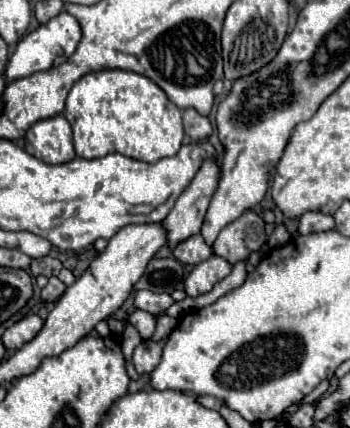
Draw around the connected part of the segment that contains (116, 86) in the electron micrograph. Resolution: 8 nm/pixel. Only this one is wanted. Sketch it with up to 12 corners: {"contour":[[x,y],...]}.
{"contour":[[147,76],[77,80],[63,116],[79,158],[157,162],[181,110]]}

